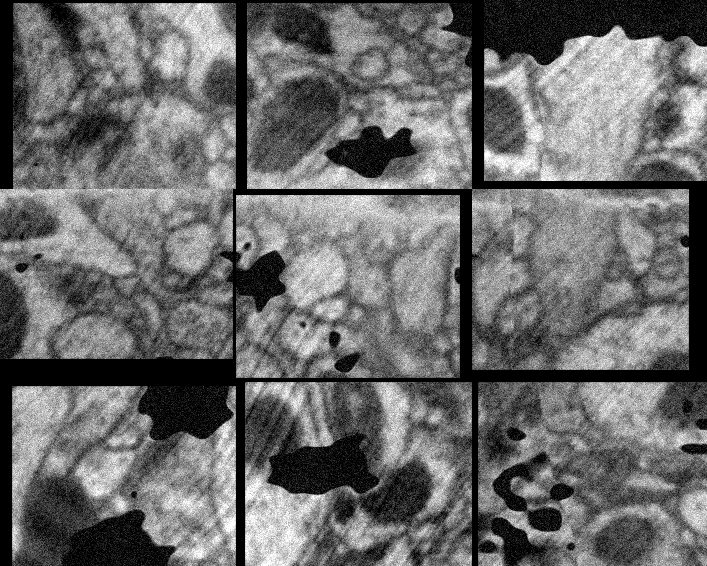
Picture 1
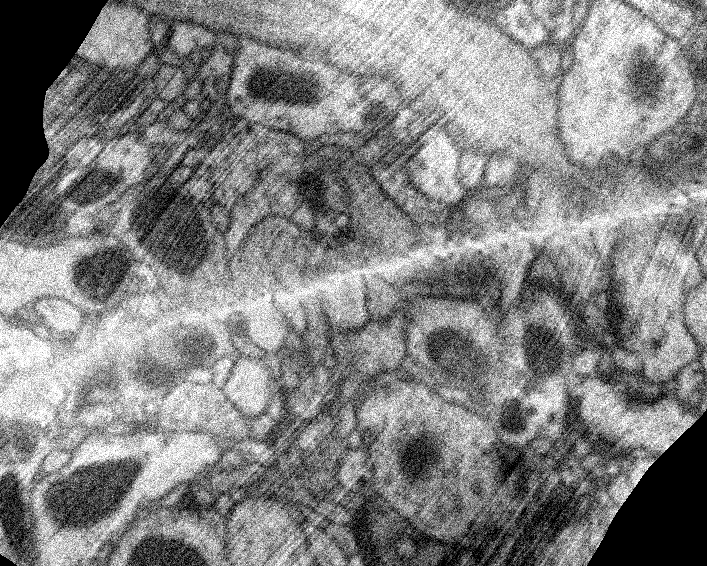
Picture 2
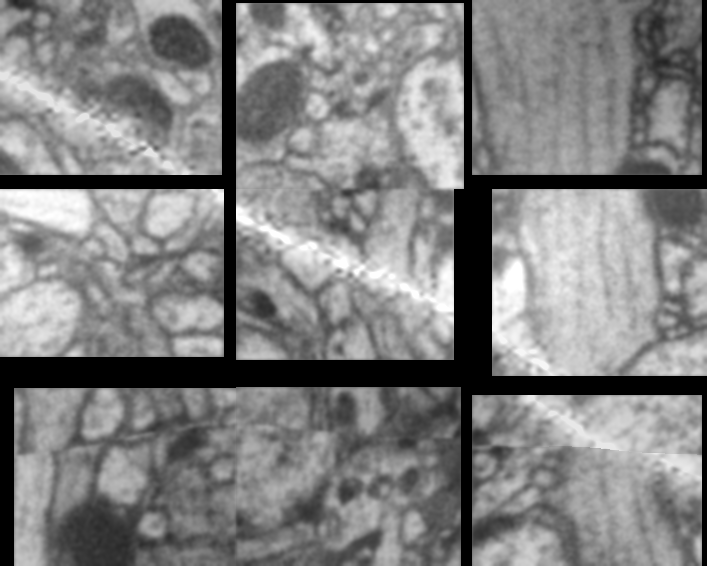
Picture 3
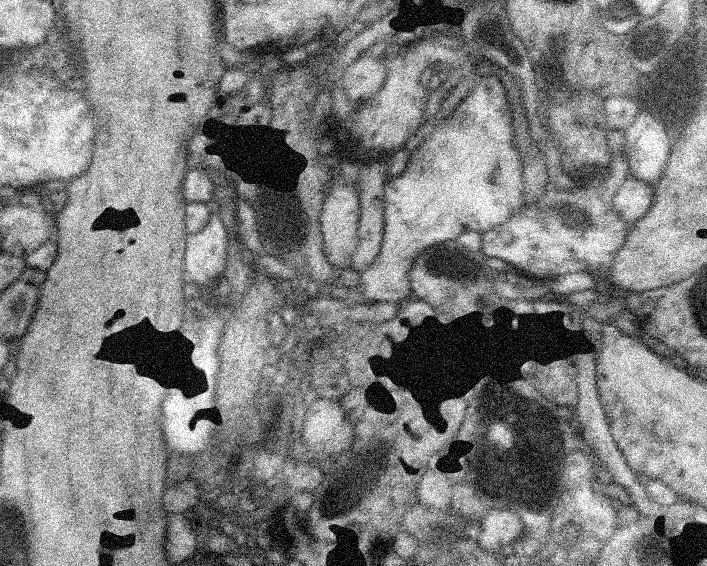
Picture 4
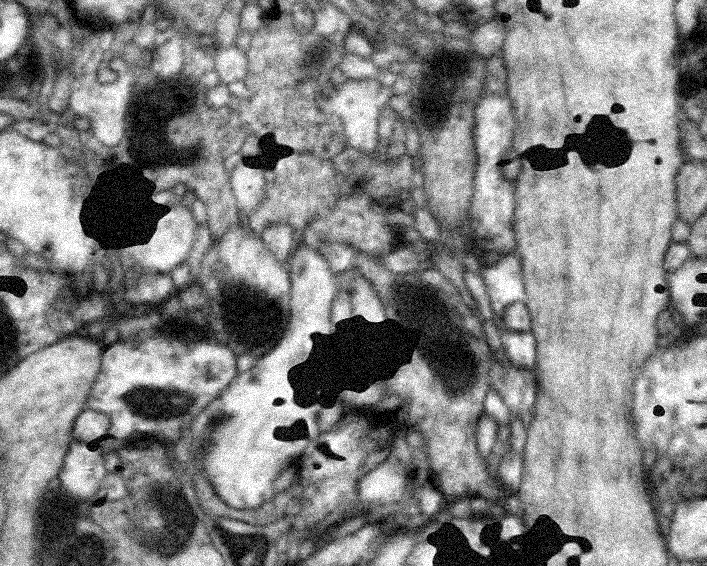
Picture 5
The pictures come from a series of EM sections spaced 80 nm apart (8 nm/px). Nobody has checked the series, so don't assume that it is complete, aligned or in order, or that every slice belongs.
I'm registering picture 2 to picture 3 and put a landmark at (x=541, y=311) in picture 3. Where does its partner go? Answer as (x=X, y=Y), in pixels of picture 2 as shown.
(x=469, y=148)

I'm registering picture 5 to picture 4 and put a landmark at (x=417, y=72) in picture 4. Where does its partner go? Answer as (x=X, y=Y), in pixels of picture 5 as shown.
(x=321, y=502)

